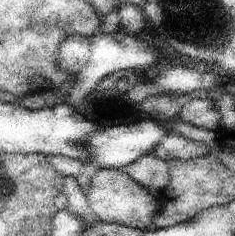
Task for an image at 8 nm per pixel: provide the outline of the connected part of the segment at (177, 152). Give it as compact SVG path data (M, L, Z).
M173 129L168 131L167 136L157 143L152 154L157 158L169 162L172 158L179 160L189 160L197 157L208 156L210 151L207 143L192 141L187 137L182 137Z

